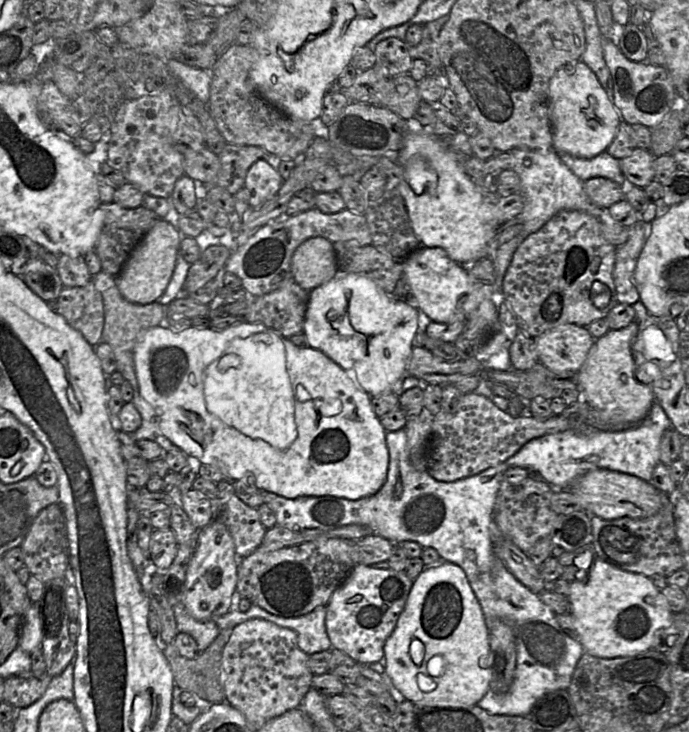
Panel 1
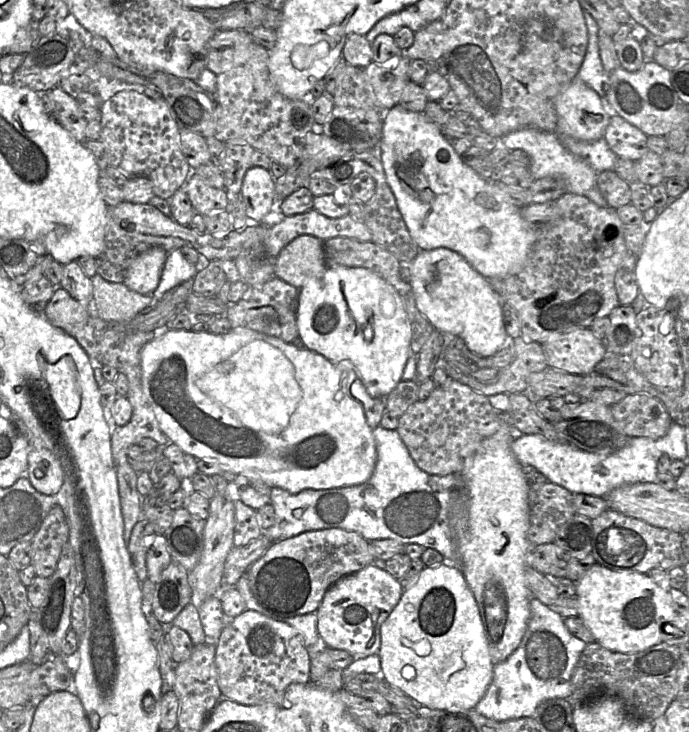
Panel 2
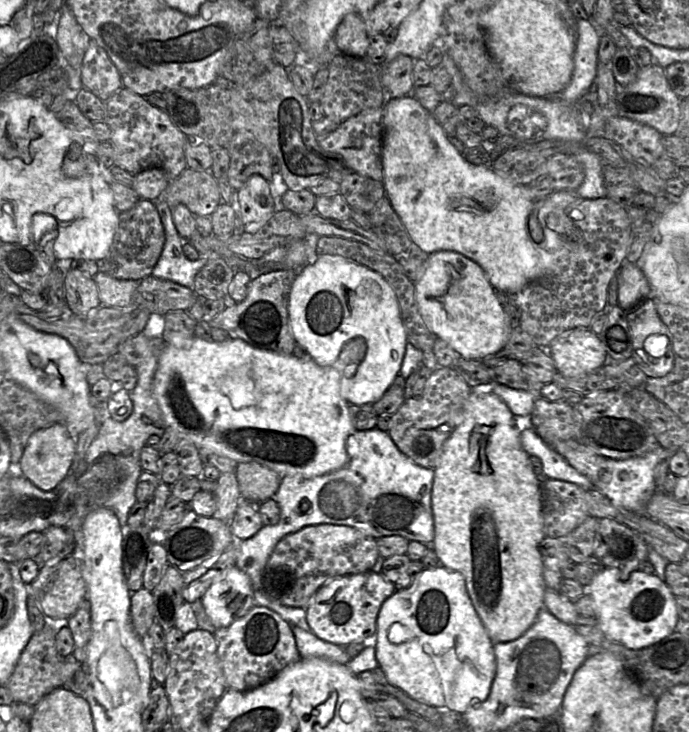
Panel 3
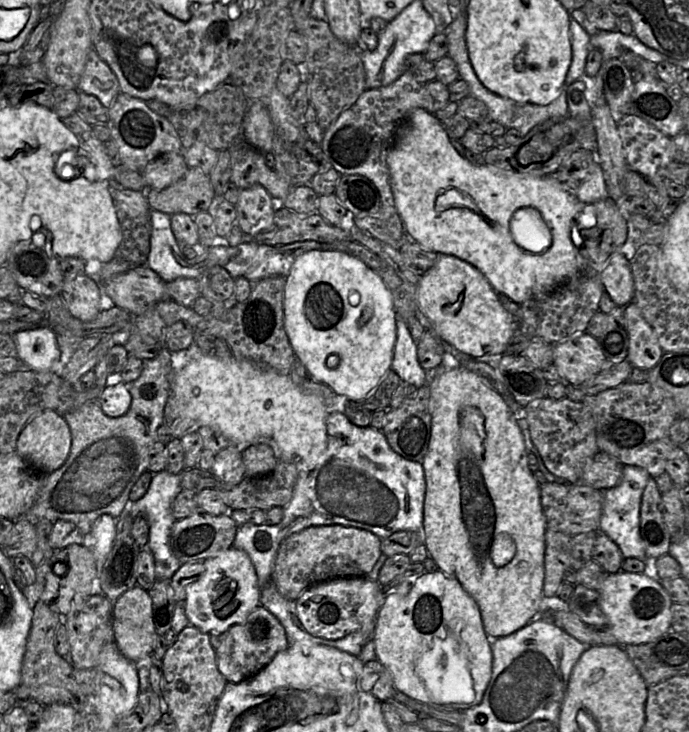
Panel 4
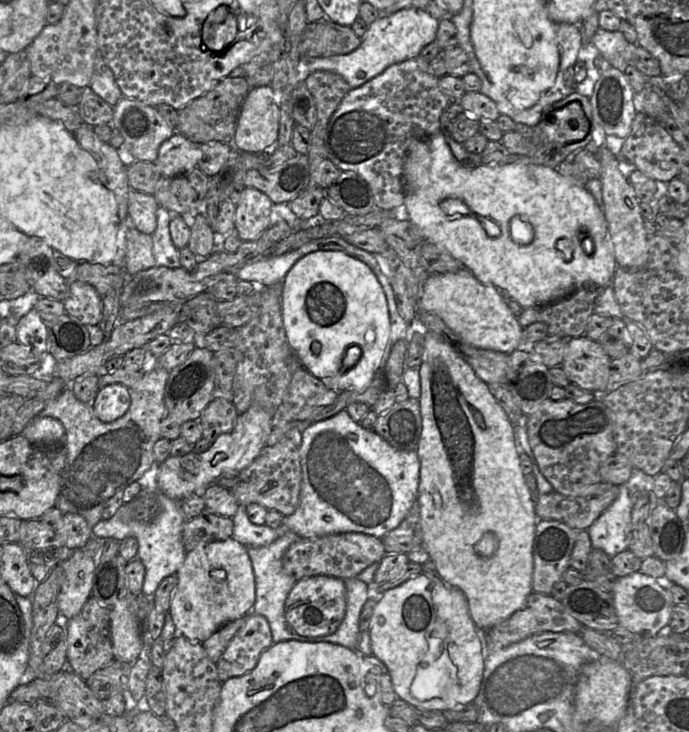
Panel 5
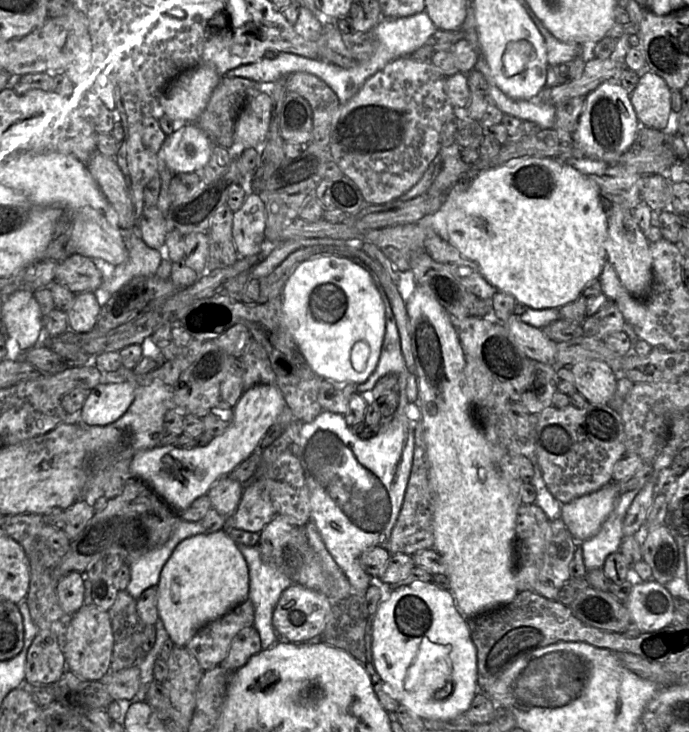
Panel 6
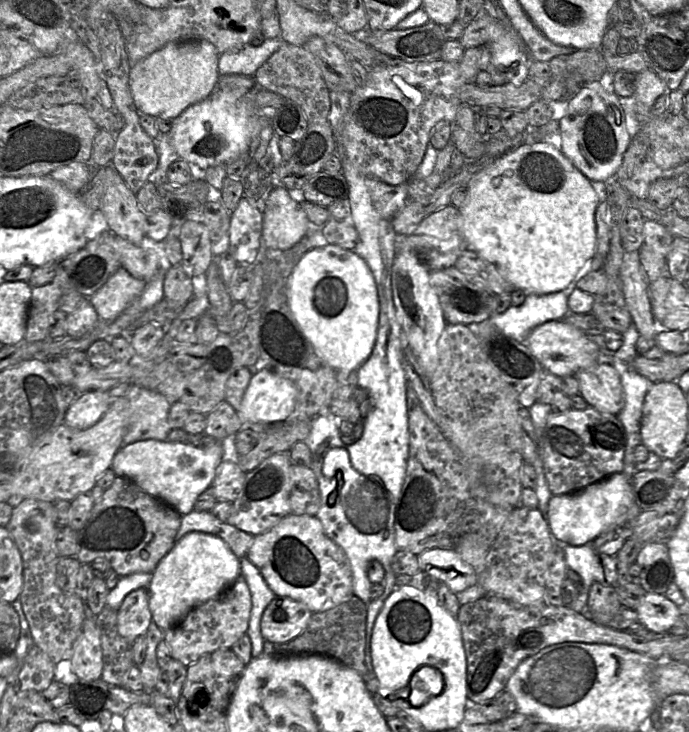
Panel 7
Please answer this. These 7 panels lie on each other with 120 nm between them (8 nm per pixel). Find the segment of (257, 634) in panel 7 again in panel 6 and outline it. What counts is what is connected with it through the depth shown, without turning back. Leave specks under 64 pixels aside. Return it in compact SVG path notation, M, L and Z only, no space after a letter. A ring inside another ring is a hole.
M237 544L249 573L249 597L254 608L253 627L258 631L262 650L280 640L272 624L275 606L285 589L293 582L274 564L264 560L258 546Z

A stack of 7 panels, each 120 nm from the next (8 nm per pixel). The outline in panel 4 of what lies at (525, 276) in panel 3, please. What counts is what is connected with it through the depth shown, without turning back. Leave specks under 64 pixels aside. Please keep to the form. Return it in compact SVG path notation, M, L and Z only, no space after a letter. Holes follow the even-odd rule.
M416 108L409 113L407 119L400 125L396 132L393 144L387 156L387 165L389 168L390 183L394 196L394 207L396 208L398 215L403 221L405 231L409 238L412 241L417 242L423 249L427 251L432 251L439 255L452 255L471 264L486 277L486 279L496 290L496 292L508 296L514 302L522 304L523 302L530 299L547 296L558 289L569 279L575 277L576 275L584 272L589 268L589 260L587 259L586 251L584 249L580 250L580 247L582 247L583 243L583 237L578 235L577 232L575 236L573 234L573 226L576 224L579 212L584 205L589 203L579 202L574 194L562 189L558 183L549 179L546 176L534 177L529 175L516 174L514 172L504 170L492 165L484 164L481 166L475 166L471 164L467 159L463 158L452 146L450 138L448 137L442 122L440 122L433 113L423 108ZM524 207L532 207L537 209L541 213L543 220L551 231L552 244L545 252L531 253L520 247L514 240L511 232L510 222L513 214L518 209Z

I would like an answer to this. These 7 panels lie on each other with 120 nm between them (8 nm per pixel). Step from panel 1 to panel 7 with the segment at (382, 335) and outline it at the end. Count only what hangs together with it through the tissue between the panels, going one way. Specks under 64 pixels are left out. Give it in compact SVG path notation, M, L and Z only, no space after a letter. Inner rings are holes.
M334 244L309 250L295 266L288 282L290 310L316 354L333 369L357 370L371 355L379 323L379 297L375 279L366 262L353 250Z

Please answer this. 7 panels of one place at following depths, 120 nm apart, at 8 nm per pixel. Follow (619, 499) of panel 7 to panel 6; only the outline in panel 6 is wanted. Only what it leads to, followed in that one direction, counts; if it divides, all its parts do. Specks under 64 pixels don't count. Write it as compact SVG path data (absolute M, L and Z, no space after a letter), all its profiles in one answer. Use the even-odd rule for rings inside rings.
M612 481L595 492L562 504L560 519L576 542L583 542L598 533L619 495Z

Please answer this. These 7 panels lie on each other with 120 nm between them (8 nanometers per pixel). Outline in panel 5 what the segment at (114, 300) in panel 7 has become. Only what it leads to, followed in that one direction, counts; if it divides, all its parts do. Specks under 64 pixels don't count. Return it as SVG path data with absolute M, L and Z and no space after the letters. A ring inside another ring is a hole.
M136 228L127 229L125 255L125 272L127 275L132 276L156 266L152 248L151 235L141 233Z

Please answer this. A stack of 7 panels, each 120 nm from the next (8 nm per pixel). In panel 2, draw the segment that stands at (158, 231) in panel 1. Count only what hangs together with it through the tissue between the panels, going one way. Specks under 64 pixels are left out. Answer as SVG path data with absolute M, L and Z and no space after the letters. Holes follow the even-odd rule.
M159 246L139 254L127 269L123 283L140 294L152 294L159 285L168 252Z

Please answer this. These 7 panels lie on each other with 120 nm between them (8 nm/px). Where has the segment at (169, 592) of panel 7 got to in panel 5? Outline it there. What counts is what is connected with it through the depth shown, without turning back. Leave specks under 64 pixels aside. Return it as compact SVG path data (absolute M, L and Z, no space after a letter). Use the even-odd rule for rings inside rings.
M235 539L208 542L186 553L177 573L177 586L173 593L169 613L177 632L190 641L202 643L225 624L251 613L256 598L255 576L247 547Z

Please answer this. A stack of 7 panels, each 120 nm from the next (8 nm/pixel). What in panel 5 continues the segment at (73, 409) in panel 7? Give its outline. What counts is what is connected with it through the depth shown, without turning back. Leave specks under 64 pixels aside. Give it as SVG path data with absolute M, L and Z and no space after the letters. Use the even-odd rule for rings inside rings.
M112 383L98 389L92 405L97 418L110 423L122 417L128 411L130 403L129 388L120 383Z

